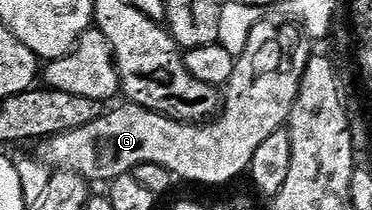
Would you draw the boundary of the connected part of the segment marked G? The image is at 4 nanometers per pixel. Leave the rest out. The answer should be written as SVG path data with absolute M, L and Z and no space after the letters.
M263 20L256 24L256 28L252 28L248 44L244 44L244 52L235 61L232 80L228 80L224 87L224 105L213 120L201 124L177 122L175 118L157 114L143 106L125 104L116 107L111 114L110 111L103 113L102 117L84 128L76 128L49 139L45 143L45 161L59 171L79 174L91 184L109 184L131 173L140 164L160 164L179 179L187 178L202 186L222 186L241 174L243 177L250 169L252 156L256 156L256 148L260 148L260 144L264 144L272 132L283 129L289 123L306 65L312 56L307 35L297 25L285 25L277 26L274 22Z

